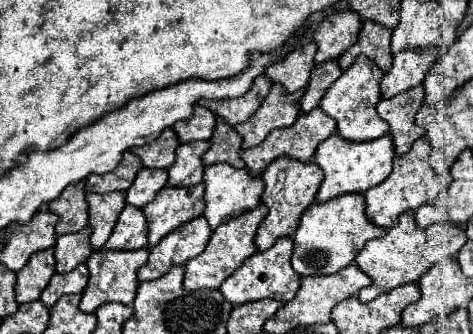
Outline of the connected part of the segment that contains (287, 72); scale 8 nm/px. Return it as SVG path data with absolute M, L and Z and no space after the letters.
M315 43L301 45L301 47L293 49L283 61L273 63L271 69L267 67L265 75L271 81L281 83L289 93L303 89L309 83L311 69L315 65L315 51L317 51Z

